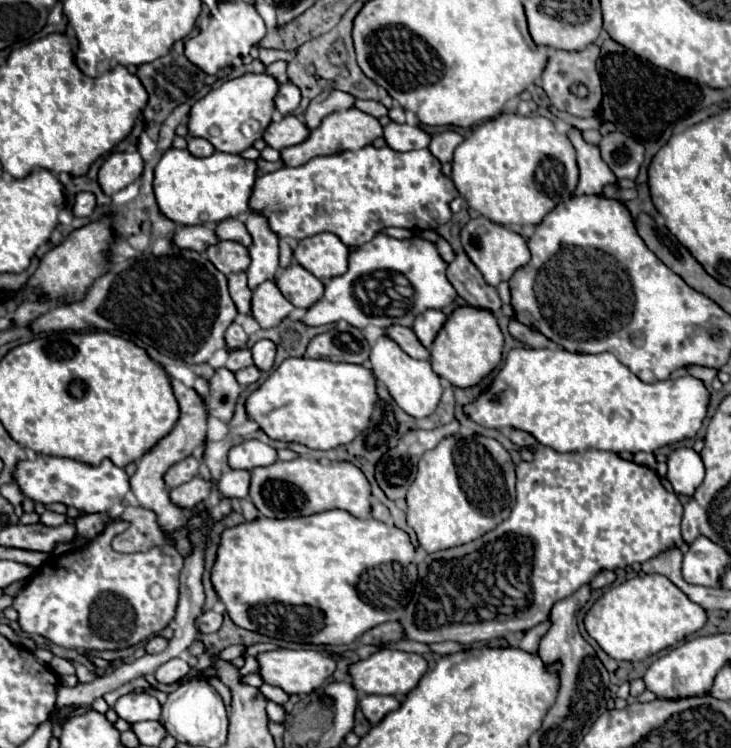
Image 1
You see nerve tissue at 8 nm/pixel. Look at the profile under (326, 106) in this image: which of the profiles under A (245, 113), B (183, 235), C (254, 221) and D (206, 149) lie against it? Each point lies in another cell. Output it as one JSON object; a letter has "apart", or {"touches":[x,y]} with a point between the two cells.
{"A":"apart","B":"apart","C":"apart","D":"apart"}

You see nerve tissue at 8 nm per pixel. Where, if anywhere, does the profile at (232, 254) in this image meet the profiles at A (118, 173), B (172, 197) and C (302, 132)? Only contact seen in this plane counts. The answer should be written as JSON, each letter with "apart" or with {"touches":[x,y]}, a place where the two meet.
{"A":"apart","B":"apart","C":"apart"}

